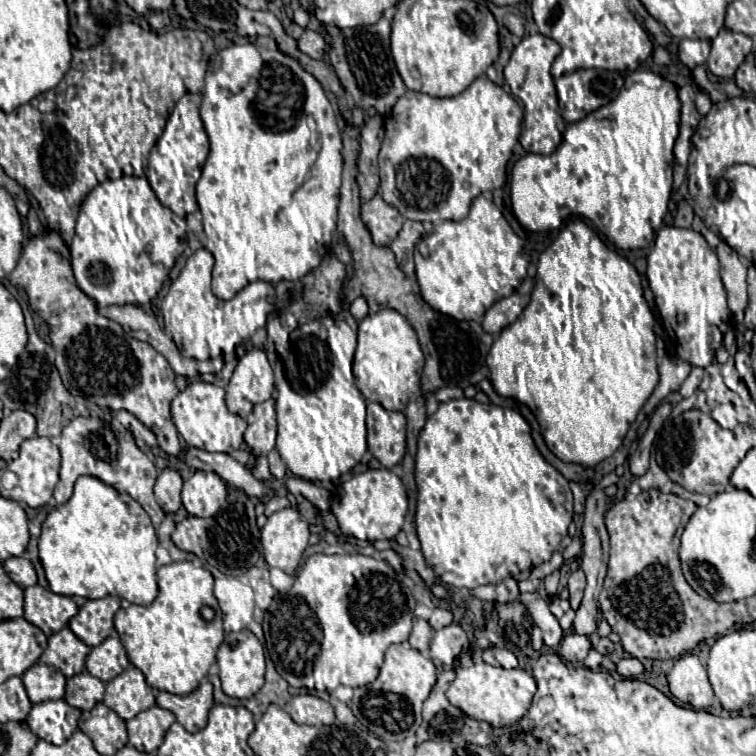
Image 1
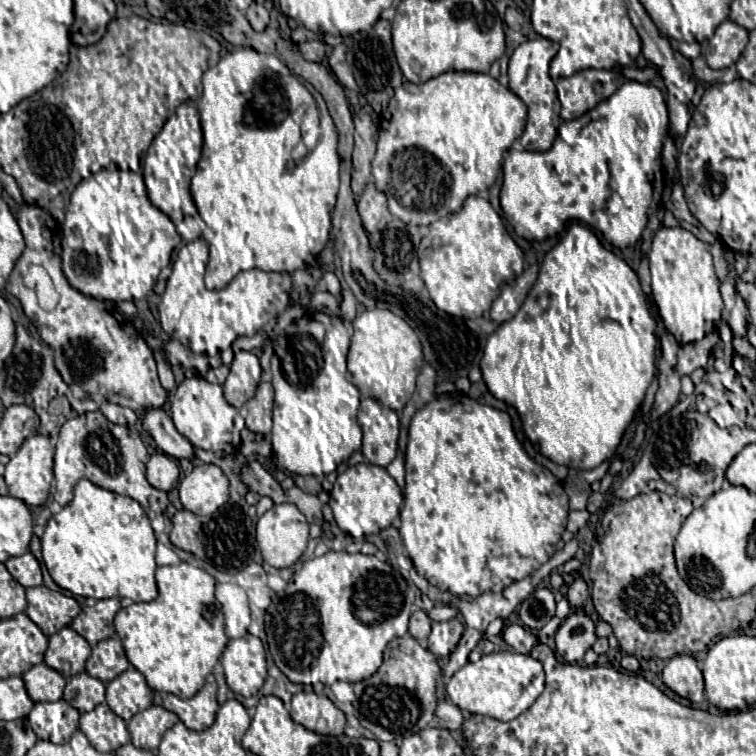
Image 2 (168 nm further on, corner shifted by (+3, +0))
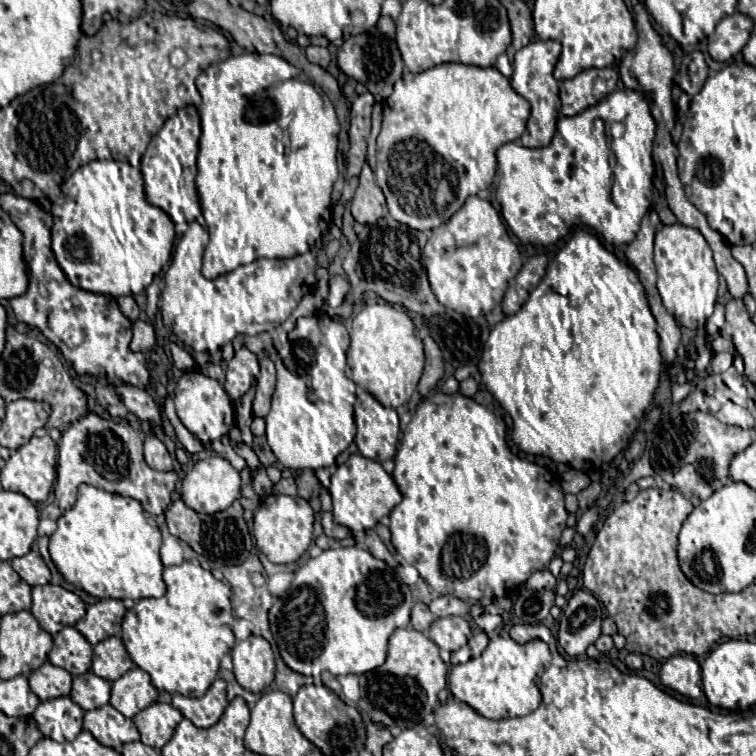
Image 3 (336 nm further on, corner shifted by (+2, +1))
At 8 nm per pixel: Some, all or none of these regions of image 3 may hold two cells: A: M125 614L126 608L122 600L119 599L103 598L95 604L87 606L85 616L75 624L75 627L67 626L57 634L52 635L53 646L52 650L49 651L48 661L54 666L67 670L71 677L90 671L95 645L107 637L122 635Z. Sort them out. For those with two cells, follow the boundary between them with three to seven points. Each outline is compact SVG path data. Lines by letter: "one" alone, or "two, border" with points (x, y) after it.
A: two, border (73, 627), (84, 637), (93, 647)

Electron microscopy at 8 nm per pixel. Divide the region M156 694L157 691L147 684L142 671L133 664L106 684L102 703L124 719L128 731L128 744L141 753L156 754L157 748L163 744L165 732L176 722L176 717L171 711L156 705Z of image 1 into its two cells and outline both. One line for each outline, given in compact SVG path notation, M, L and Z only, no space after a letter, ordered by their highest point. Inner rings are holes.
M130 664L106 684L102 701L125 722L156 705L157 691L149 687L142 671Z
M155 705L135 715L126 722L128 744L141 753L156 754L157 748L163 744L165 732L176 722L176 717Z

